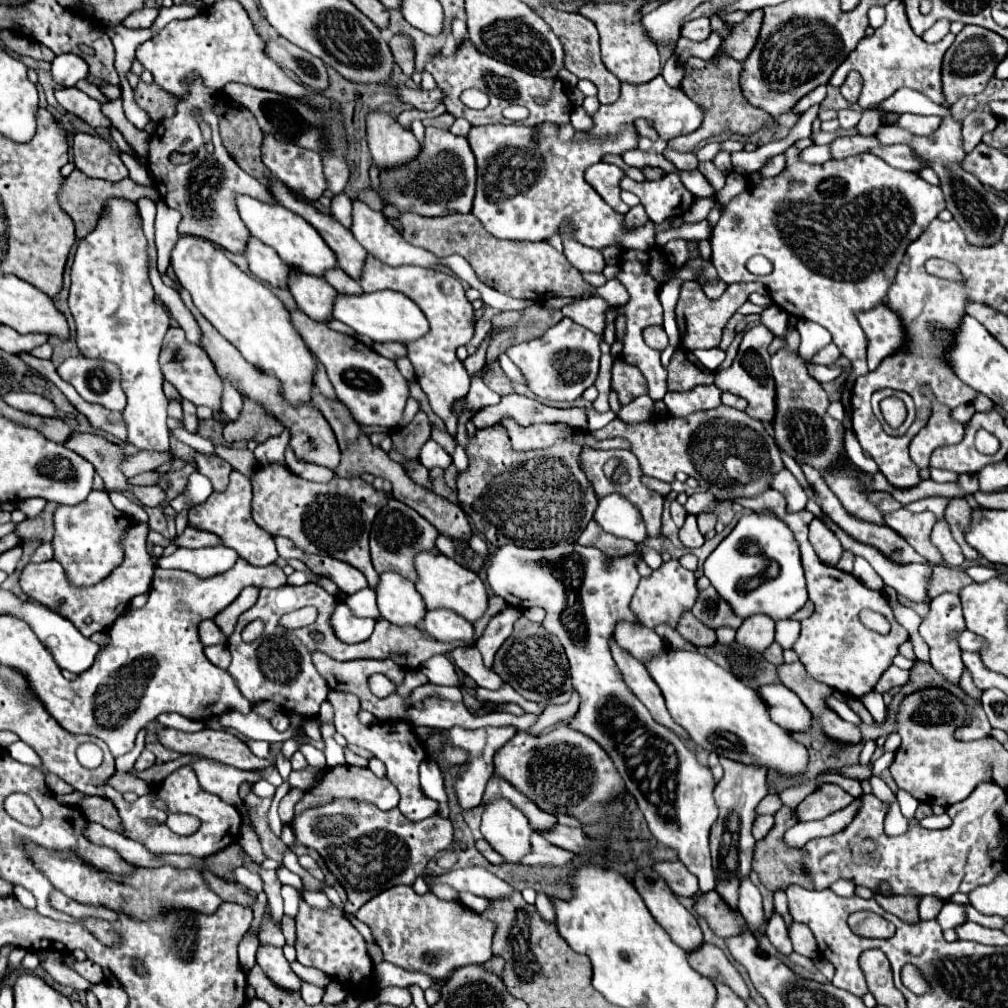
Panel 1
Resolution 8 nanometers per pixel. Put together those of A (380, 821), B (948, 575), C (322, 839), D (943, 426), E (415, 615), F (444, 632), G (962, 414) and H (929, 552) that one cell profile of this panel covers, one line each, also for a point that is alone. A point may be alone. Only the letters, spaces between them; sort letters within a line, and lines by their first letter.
A C
B
D
E
F
G
H

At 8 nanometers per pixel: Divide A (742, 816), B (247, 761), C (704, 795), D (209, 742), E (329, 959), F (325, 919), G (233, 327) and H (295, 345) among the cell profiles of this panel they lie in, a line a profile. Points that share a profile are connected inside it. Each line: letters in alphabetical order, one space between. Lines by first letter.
A
B D
C
E F
G H

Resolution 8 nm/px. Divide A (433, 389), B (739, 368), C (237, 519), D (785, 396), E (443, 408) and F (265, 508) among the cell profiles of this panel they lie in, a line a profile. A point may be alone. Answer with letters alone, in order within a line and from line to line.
A E
B
C
D
F

